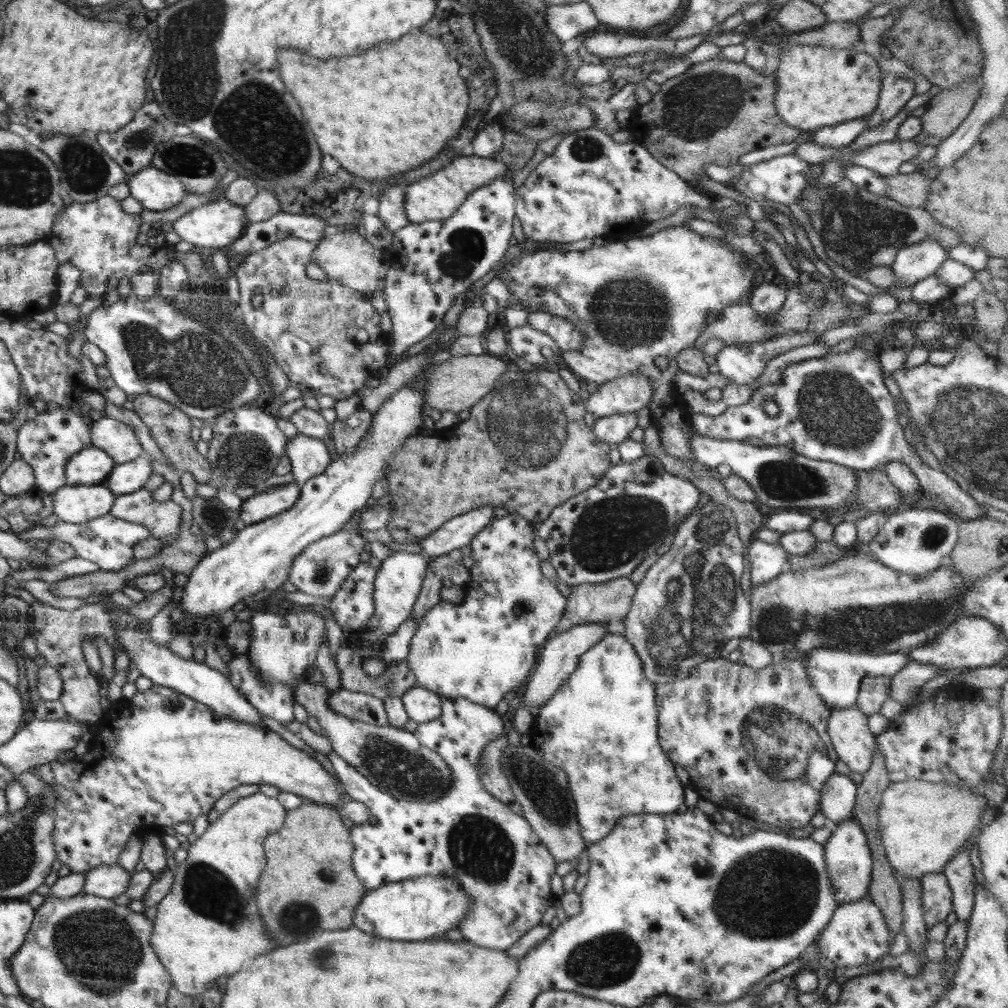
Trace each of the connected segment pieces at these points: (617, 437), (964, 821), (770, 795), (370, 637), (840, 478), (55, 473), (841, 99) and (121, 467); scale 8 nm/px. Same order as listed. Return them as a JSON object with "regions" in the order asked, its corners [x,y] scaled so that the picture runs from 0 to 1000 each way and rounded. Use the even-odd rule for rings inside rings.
{"regions":[[[[615,410],[590,416],[587,429],[603,440],[617,438],[625,433],[625,429],[632,424],[631,410]]],[[[903,773],[884,777],[875,787],[871,804],[871,827],[882,858],[892,871],[907,870],[914,872],[921,866],[933,866],[939,855],[951,846],[957,835],[964,834],[966,822],[972,817],[974,802],[978,802],[979,793],[957,781],[952,774],[950,779],[942,777],[926,777]]],[[[717,652],[709,653],[708,655],[702,655],[695,657],[693,660],[688,663],[685,671],[681,673],[675,673],[670,677],[662,679],[651,678],[650,681],[650,698],[653,706],[653,738],[657,742],[657,746],[661,748],[670,760],[676,760],[684,768],[684,778],[693,788],[693,792],[704,794],[713,804],[728,804],[736,811],[742,813],[748,813],[750,814],[762,816],[766,820],[776,820],[780,822],[797,821],[803,818],[805,813],[809,810],[812,804],[814,804],[814,786],[815,781],[818,779],[819,774],[828,767],[828,759],[832,752],[830,748],[823,743],[823,736],[820,738],[815,736],[814,730],[812,729],[810,722],[804,720],[800,714],[819,714],[823,712],[825,708],[824,704],[821,704],[821,700],[815,695],[815,692],[812,690],[812,688],[808,686],[806,682],[806,676],[799,664],[797,654],[790,653],[786,655],[778,656],[778,704],[770,705],[768,702],[768,694],[772,694],[774,687],[772,687],[772,677],[770,677],[770,663],[744,663],[744,661],[735,661],[732,658],[725,657],[723,654]]],[[[391,547],[378,558],[371,576],[370,612],[367,612],[363,621],[355,624],[354,628],[343,630],[349,646],[355,647],[362,654],[379,648],[382,635],[408,611],[411,598],[419,585],[424,564],[425,553],[419,549]]],[[[692,430],[684,437],[686,451],[693,459],[710,464],[722,460],[726,470],[741,476],[753,499],[776,506],[798,504],[845,504],[850,486],[850,466],[828,458],[800,454],[782,442],[748,442],[741,438],[716,437]]],[[[60,402],[51,403],[49,407],[38,411],[34,416],[27,416],[17,430],[21,455],[34,463],[38,485],[47,490],[54,490],[65,482],[64,464],[68,456],[91,440],[90,418],[81,415],[77,407]]],[[[780,45],[770,61],[764,61],[769,70],[768,105],[773,116],[785,126],[795,130],[807,130],[816,125],[832,124],[834,121],[861,116],[869,107],[874,90],[876,72],[867,57],[856,52],[853,47],[829,49],[816,46]]],[[[143,452],[134,454],[129,458],[115,460],[102,480],[115,492],[127,490],[127,488],[134,489],[149,474],[151,465],[148,455]]]]}

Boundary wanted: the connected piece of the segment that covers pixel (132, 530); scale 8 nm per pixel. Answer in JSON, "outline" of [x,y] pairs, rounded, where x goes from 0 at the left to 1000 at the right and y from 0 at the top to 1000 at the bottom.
{"outline":[[[109,509],[103,513],[97,513],[91,517],[71,520],[58,516],[56,521],[51,523],[38,523],[19,527],[18,534],[29,538],[31,536],[49,536],[55,534],[62,538],[67,538],[74,543],[76,552],[94,558],[104,566],[117,566],[123,563],[132,552],[132,542],[150,532],[150,526],[146,525],[141,519],[127,518],[125,515],[117,514]]]}

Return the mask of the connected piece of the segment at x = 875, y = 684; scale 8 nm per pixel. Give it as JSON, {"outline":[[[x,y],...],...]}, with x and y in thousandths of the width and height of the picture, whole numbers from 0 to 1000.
{"outline":[[[879,670],[856,673],[847,700],[860,710],[871,708],[875,698],[881,693],[884,672]]]}

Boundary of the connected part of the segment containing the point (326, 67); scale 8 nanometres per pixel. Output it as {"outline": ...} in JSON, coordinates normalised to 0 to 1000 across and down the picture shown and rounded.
{"outline":[[[423,33],[417,34],[417,36],[409,36],[409,34],[403,34],[399,36],[397,40],[393,42],[379,42],[379,44],[373,44],[369,48],[365,48],[361,54],[357,56],[345,56],[345,58],[331,58],[331,60],[315,60],[315,58],[310,58],[310,56],[302,56],[298,52],[290,52],[290,50],[277,50],[276,62],[278,63],[278,71],[280,71],[280,79],[284,83],[284,87],[292,93],[292,97],[296,99],[296,103],[302,107],[302,117],[304,121],[308,123],[310,131],[312,131],[312,137],[317,145],[319,151],[325,151],[329,153],[341,169],[357,175],[357,177],[363,177],[363,179],[373,179],[382,183],[389,181],[389,175],[393,175],[399,171],[405,171],[409,167],[417,167],[419,163],[423,164],[424,161],[431,158],[433,153],[440,147],[440,139],[444,141],[446,137],[450,137],[462,117],[462,107],[464,107],[464,87],[460,83],[458,77],[454,77],[454,71],[456,71],[456,63],[452,60],[446,60],[444,58],[444,48],[435,40],[435,38],[427,38],[423,36]]]}

